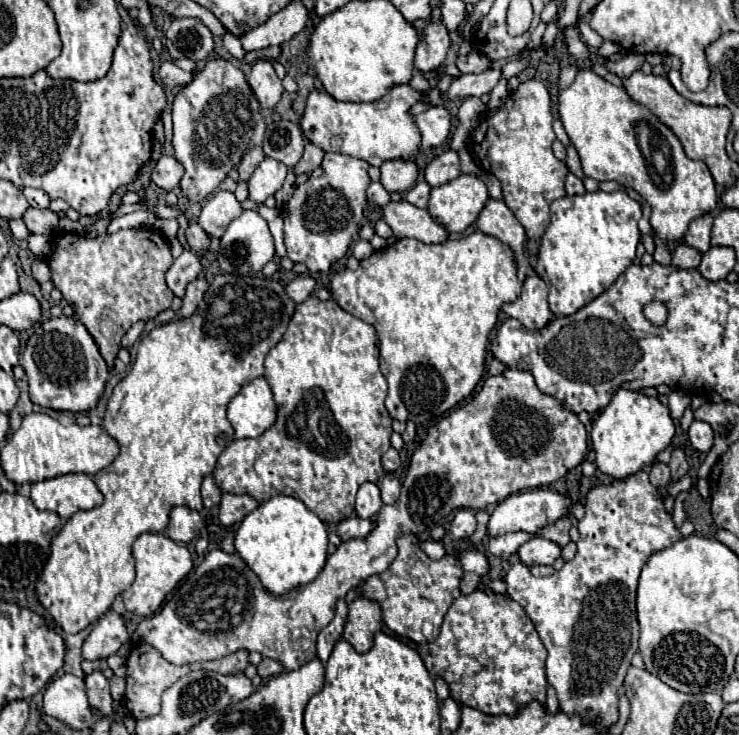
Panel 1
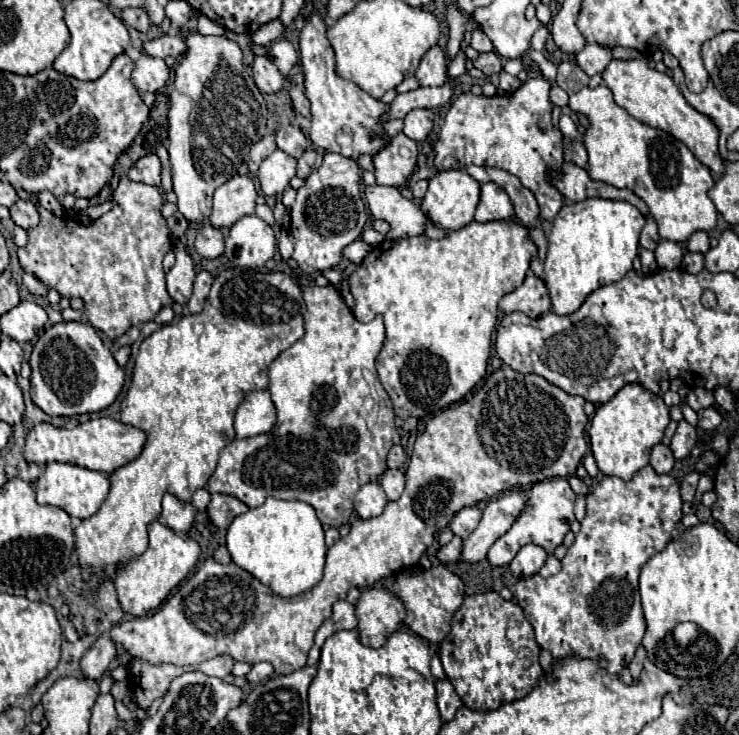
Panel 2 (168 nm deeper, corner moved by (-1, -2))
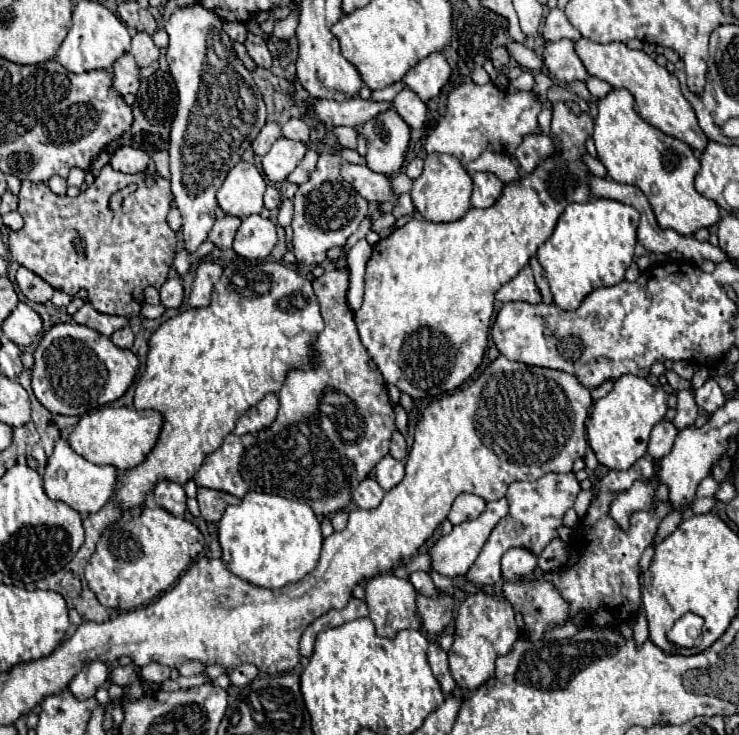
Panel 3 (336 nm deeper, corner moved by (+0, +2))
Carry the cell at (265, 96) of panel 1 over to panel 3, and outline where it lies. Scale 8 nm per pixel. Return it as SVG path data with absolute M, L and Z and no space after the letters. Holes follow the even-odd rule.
M246 32L246 40L244 40L244 46L250 54L250 58L260 66L260 68L270 68L272 66L272 54L266 46L266 40L258 34L252 34L252 32Z

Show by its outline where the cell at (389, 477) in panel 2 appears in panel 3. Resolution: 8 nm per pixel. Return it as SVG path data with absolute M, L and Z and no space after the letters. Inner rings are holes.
M384 456L376 468L374 468L374 476L376 476L376 482L384 488L384 490L390 490L394 488L402 478L404 478L404 462L392 458L392 456Z

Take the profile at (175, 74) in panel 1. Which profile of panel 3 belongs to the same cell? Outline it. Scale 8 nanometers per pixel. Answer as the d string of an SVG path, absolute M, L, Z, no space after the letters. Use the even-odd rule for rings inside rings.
M124 54L120 60L116 60L112 64L110 72L112 72L112 88L116 88L116 92L120 96L138 92L140 78L138 78L138 66L136 66L132 54Z

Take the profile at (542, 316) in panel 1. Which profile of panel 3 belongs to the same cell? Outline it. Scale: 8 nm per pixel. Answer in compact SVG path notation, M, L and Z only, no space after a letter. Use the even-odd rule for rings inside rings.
M524 266L518 276L514 276L510 282L506 282L498 292L496 292L496 300L498 302L514 302L514 300L522 300L528 304L538 304L542 300L540 290L534 284L534 276L532 276L532 268Z

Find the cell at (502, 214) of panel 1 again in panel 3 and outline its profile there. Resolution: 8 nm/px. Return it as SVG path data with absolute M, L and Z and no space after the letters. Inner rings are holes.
M476 172L472 180L474 180L474 192L472 192L470 204L476 208L492 206L502 194L504 184L492 172Z

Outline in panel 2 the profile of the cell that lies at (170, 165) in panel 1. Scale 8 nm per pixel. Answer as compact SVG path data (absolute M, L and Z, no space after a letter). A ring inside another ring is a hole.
M149 154L141 160L137 160L129 172L129 178L133 182L159 186L161 184L161 160L157 158L157 154Z

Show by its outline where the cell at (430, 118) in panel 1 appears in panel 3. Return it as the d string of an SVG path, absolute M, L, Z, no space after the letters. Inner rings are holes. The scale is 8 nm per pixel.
M410 88L400 90L396 94L392 106L404 118L404 122L410 128L420 128L424 124L424 120L426 120L426 104Z

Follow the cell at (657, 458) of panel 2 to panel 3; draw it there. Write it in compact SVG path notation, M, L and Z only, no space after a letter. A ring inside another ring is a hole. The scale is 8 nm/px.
M660 420L654 428L652 428L652 434L650 434L650 442L648 442L648 454L654 458L654 460L660 460L662 456L666 456L670 450L672 450L672 444L674 444L674 438L676 438L678 430L676 426L670 422L670 420Z

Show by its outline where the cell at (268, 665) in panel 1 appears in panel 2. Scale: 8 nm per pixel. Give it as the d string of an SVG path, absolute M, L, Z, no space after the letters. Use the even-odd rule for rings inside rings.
M259 662L259 664L255 664L255 666L251 668L251 672L247 674L247 680L249 680L251 684L259 684L259 682L269 680L271 674L273 674L273 666L271 666L269 662Z

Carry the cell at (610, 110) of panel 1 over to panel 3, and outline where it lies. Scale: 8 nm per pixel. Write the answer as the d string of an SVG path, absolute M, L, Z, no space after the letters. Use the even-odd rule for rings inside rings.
M620 88L612 90L598 102L594 142L600 162L606 166L612 180L638 186L648 198L660 228L672 228L682 236L692 236L700 228L714 226L720 220L720 210L714 200L704 198L694 188L694 178L700 170L700 160L692 148L654 128L634 110L634 96Z

